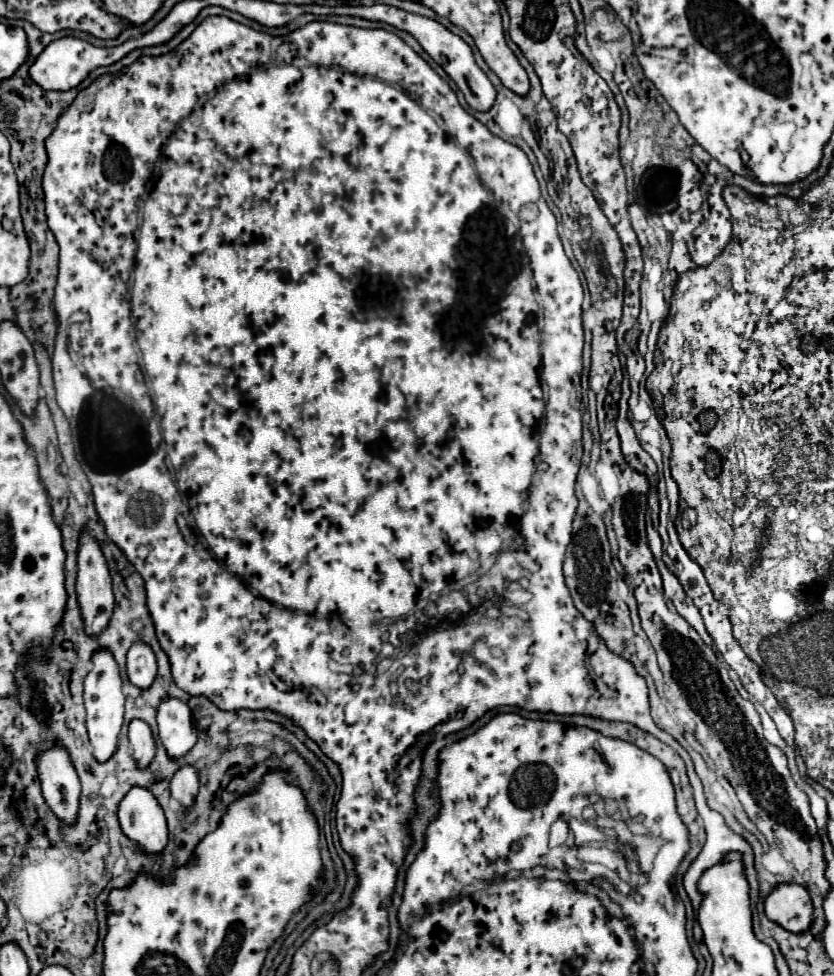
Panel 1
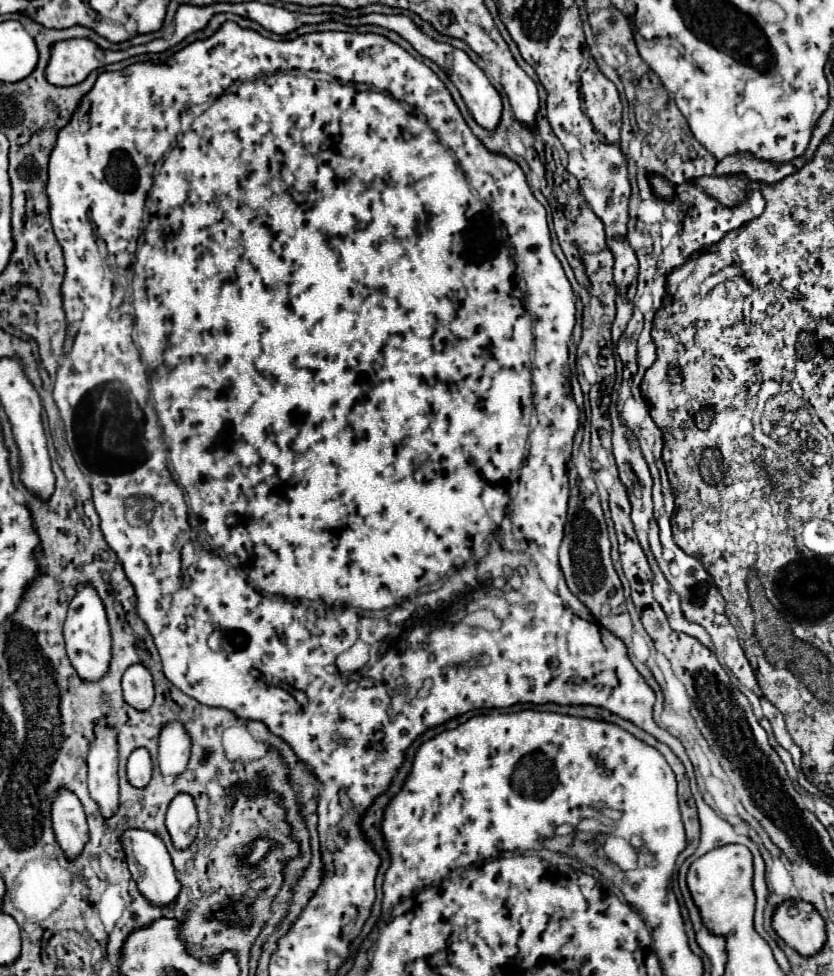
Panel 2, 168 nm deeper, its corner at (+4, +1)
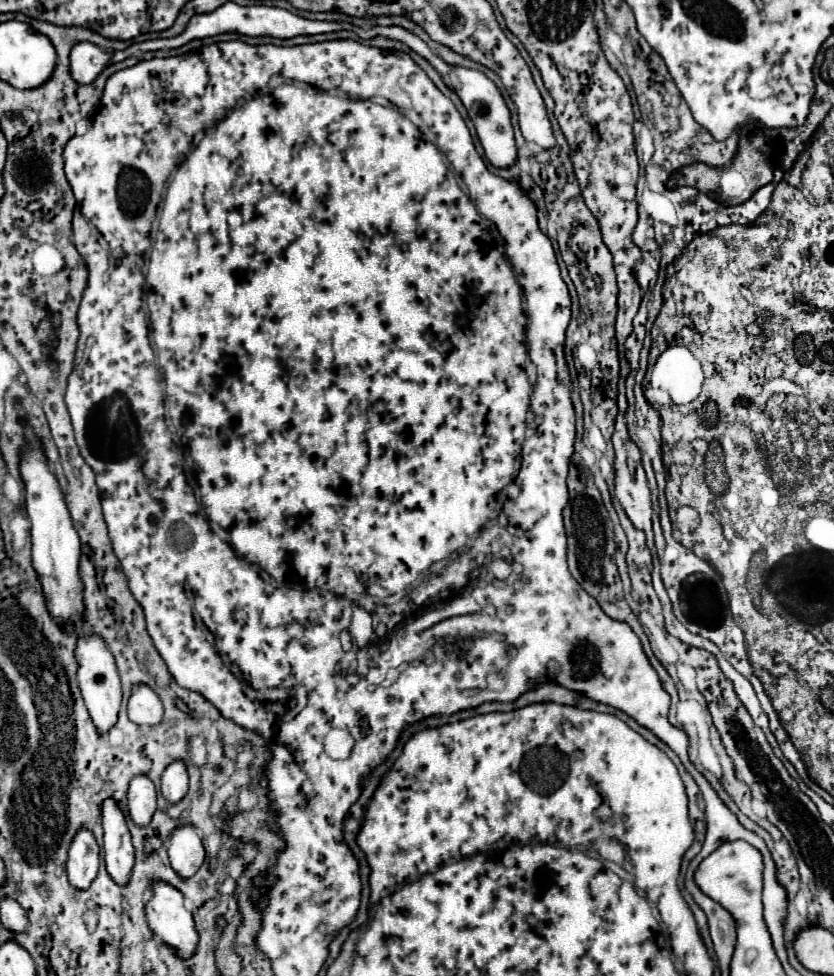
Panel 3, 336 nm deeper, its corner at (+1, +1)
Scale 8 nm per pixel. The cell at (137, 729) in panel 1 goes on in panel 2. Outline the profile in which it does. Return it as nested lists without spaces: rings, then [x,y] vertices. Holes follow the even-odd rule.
[[[135,748],[127,760],[127,778],[133,786],[143,788],[151,780],[151,756],[145,748]]]

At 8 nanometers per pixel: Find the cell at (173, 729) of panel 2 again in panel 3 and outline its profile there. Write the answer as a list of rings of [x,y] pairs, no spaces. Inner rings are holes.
[[[174,760],[164,770],[160,792],[170,804],[176,804],[186,796],[186,792],[188,792],[188,772],[186,772],[186,764],[182,760]]]

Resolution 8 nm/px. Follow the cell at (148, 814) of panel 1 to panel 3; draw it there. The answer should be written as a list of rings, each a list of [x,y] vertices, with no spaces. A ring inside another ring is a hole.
[[[156,882],[152,886],[154,898],[146,904],[146,918],[148,918],[148,928],[170,948],[174,948],[178,952],[178,956],[182,960],[188,960],[196,954],[198,948],[198,932],[194,928],[194,920],[192,914],[184,908],[184,896],[172,888],[170,884],[164,882]]]

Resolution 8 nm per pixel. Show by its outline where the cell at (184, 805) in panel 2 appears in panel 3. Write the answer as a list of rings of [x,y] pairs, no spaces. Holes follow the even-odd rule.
[[[192,826],[176,828],[170,836],[168,856],[174,872],[180,878],[190,878],[204,862],[204,846],[198,832]]]

